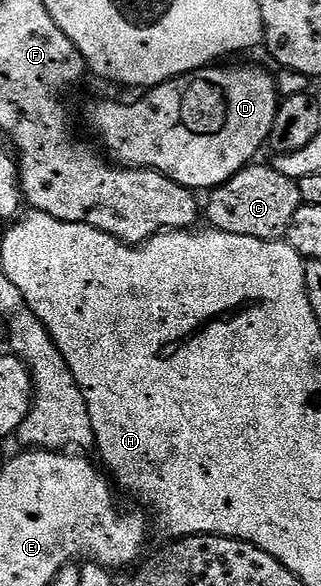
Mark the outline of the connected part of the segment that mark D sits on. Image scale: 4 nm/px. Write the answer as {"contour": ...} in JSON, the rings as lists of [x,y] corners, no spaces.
{"contour":[[[209,67],[206,69],[195,69],[192,73],[183,73],[181,77],[176,77],[173,81],[167,81],[156,86],[155,89],[147,90],[137,101],[132,101],[129,105],[123,105],[120,101],[100,101],[92,109],[92,129],[96,132],[98,140],[104,144],[103,152],[115,164],[133,169],[153,169],[159,173],[165,173],[174,183],[193,191],[211,191],[218,188],[222,183],[226,183],[238,171],[242,171],[246,166],[253,164],[257,160],[256,152],[260,148],[268,145],[270,127],[274,127],[274,115],[276,108],[280,106],[282,100],[276,92],[276,78],[264,69],[216,69],[220,67]]]}

